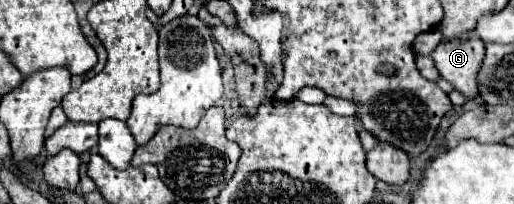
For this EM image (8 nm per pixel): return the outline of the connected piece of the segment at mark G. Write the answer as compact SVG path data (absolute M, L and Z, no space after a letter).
M476 32L456 38L442 38L432 60L444 80L448 80L466 98L478 98L476 76L484 60L484 42Z

